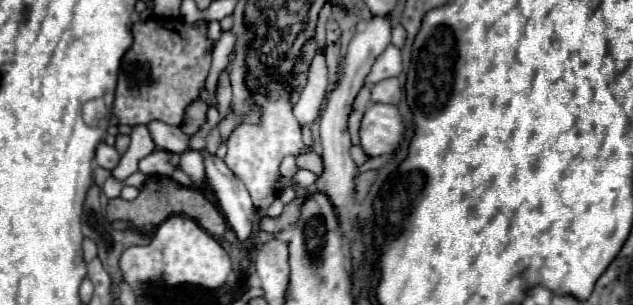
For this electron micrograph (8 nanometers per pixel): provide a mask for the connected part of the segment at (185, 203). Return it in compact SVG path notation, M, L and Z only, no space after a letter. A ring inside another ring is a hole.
M149 177L149 183L143 185L143 189L141 189L137 199L133 199L133 201L111 199L109 205L107 205L107 219L109 221L125 219L125 221L131 221L137 229L141 229L145 233L153 231L159 223L163 223L171 215L197 217L197 223L203 223L203 229L207 229L215 237L221 237L223 231L225 231L225 219L209 199L205 199L197 189L181 187L179 183L175 183L169 177Z

